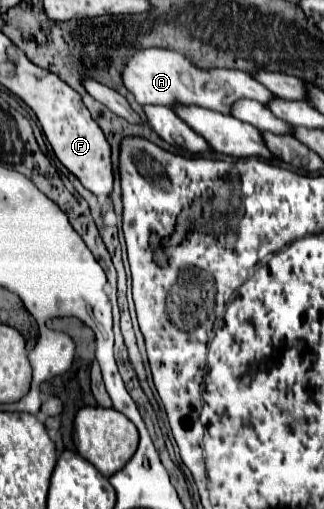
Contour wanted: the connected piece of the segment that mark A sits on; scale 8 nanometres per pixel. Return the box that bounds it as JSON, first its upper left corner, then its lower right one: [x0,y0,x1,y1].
[123,49,275,115]

